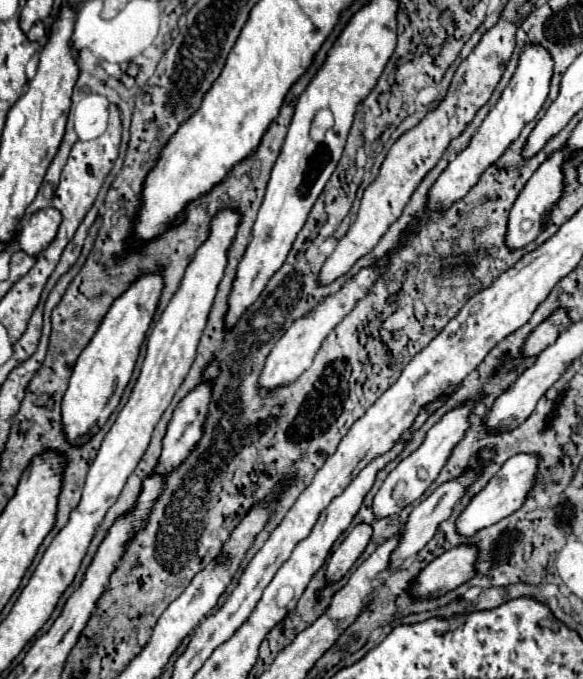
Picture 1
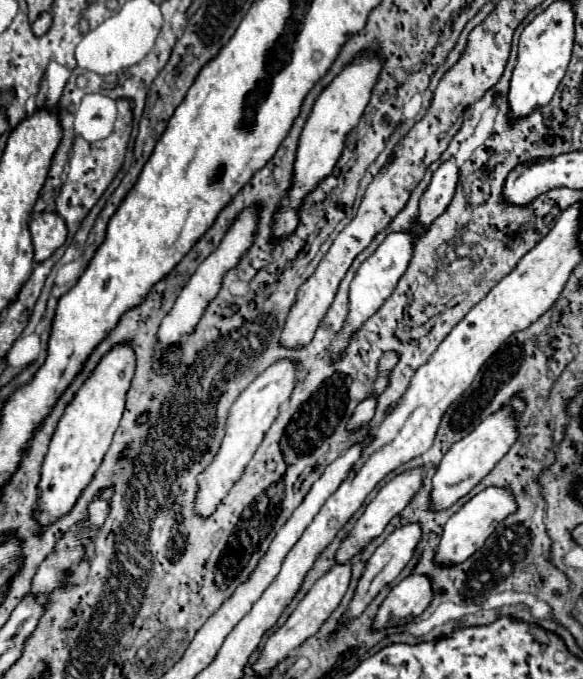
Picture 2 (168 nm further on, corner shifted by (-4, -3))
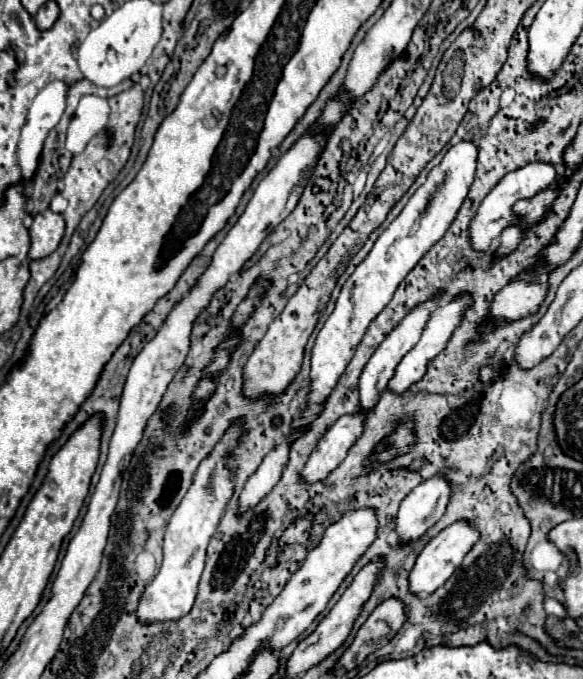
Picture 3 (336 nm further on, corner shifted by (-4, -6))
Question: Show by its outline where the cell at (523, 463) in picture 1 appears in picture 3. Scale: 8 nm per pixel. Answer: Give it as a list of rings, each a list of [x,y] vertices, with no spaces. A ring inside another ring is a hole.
[[[457,520],[455,524],[447,526],[445,530],[441,530],[419,554],[413,572],[409,574],[409,588],[415,594],[421,592],[435,592],[439,586],[445,584],[447,578],[451,578],[451,574],[459,568],[459,564],[463,562],[463,556],[473,548],[475,540],[479,540],[479,530],[475,528],[475,524],[471,524],[471,520]]]

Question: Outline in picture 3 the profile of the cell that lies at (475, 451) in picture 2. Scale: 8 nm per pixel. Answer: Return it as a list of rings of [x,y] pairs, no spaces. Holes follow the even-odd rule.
[[[445,474],[433,476],[419,484],[411,494],[401,502],[397,514],[397,536],[399,540],[417,540],[433,524],[437,524],[451,502],[451,482]]]

